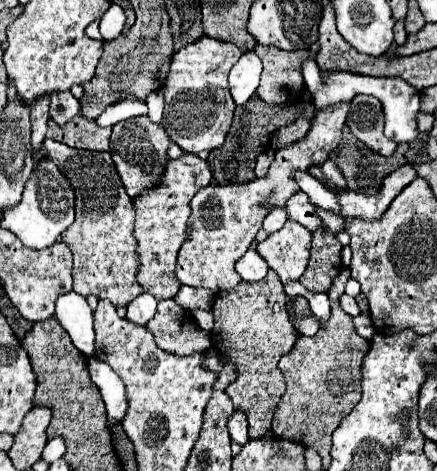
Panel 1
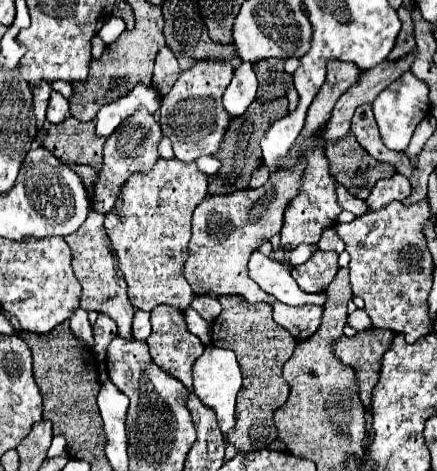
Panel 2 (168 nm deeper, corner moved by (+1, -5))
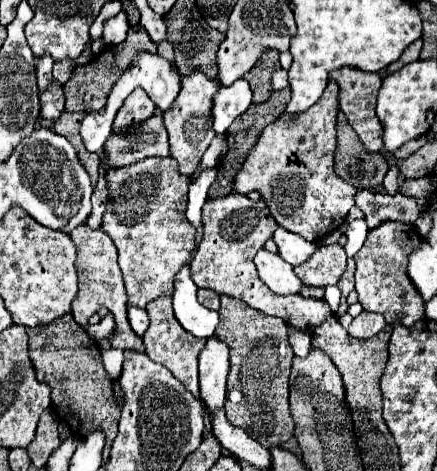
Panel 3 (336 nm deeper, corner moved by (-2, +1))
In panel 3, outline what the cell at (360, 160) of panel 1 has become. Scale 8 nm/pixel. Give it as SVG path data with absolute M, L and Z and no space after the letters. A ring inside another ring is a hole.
M344 112L338 114L338 146L336 174L358 190L376 188L388 172L388 162L382 154L372 154L364 148L358 134L350 128Z

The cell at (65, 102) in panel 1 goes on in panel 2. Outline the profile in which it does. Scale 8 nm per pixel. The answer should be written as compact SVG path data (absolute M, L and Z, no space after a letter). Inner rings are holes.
M51 92L49 108L47 108L47 120L51 124L59 124L69 116L69 100L61 96L59 92Z

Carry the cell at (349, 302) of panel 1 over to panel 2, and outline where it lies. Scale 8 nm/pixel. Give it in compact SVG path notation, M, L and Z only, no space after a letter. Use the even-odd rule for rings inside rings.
M355 310L353 314L349 314L349 316L347 316L347 324L349 324L351 328L355 328L357 332L363 332L363 330L373 328L371 318L367 316L367 312L365 312L365 310Z

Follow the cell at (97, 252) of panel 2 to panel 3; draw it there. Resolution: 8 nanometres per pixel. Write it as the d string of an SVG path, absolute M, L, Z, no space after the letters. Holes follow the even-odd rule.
M80 224L78 228L74 228L70 232L70 238L76 246L76 270L78 270L78 284L80 284L80 292L76 298L76 304L72 306L72 316L74 320L86 328L88 326L88 318L98 312L98 308L106 306L116 320L116 330L110 338L106 338L106 342L102 344L102 348L132 348L132 350L140 350L144 352L144 344L142 338L134 334L134 330L128 324L128 304L126 304L126 290L124 290L124 278L122 272L116 264L116 246L112 244L110 236L104 234L102 228L92 230L88 224Z

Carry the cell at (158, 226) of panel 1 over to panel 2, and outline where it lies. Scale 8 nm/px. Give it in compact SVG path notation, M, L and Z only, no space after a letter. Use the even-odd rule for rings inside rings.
M159 158L149 172L135 172L121 186L113 210L105 216L105 230L119 258L129 302L137 310L151 312L159 304L185 310L195 298L195 292L183 276L183 264L189 256L191 214L205 196L207 176L197 170L195 162L187 164L177 158Z

